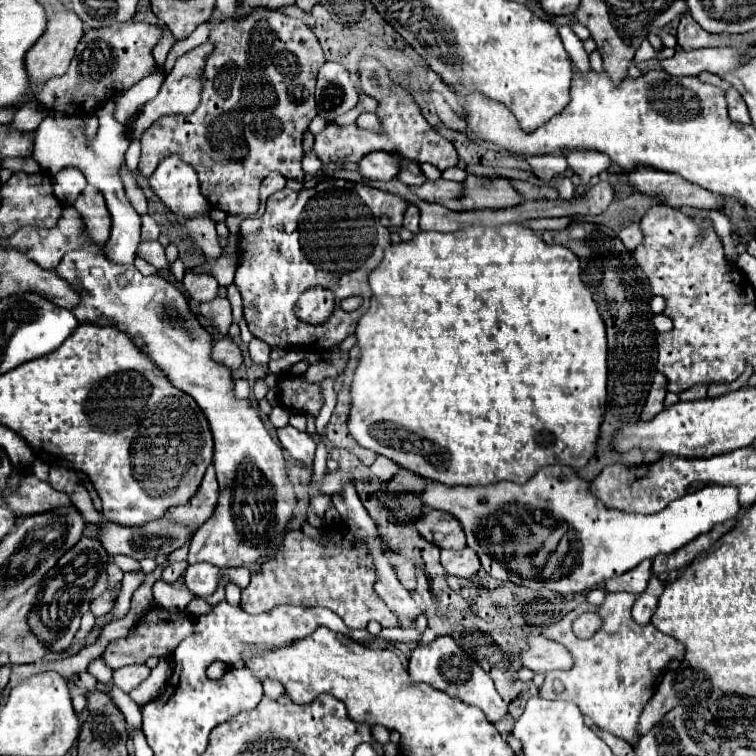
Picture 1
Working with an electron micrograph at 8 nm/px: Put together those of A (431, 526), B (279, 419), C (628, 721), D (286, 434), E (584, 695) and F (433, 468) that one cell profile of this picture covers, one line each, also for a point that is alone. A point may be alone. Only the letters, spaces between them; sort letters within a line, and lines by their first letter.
A
B
C E
D
F

